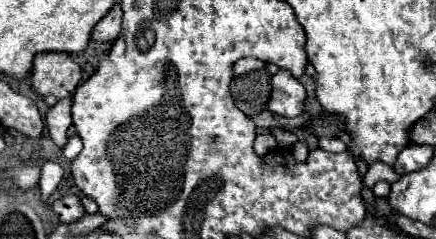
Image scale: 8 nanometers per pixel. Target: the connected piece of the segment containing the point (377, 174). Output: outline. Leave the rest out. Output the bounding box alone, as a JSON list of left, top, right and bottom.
[363,162,399,190]

